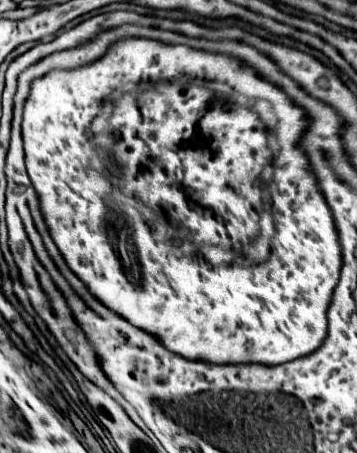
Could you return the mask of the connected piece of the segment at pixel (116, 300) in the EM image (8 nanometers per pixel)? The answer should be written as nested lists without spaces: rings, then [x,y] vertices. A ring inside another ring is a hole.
[[[125,38],[125,40],[121,40],[121,42],[115,42],[115,44],[113,44],[113,46],[111,46],[111,48],[109,48],[109,52],[107,52],[107,54],[105,54],[105,56],[103,56],[103,58],[99,58],[99,60],[97,60],[97,62],[93,62],[93,64],[89,64],[89,66],[85,66],[85,68],[79,68],[79,70],[69,70],[69,72],[67,72],[67,70],[61,70],[61,72],[55,72],[55,70],[53,70],[53,72],[49,72],[49,74],[47,74],[47,76],[43,76],[43,78],[39,78],[39,80],[35,80],[35,82],[33,82],[33,84],[31,84],[31,94],[29,94],[29,98],[27,98],[27,102],[25,102],[25,112],[23,112],[23,142],[25,142],[25,162],[27,162],[27,172],[29,172],[29,176],[31,176],[31,182],[33,182],[33,186],[35,186],[35,190],[37,190],[37,194],[39,194],[39,198],[41,198],[41,210],[43,210],[43,216],[45,216],[45,222],[47,222],[47,226],[49,226],[49,230],[51,230],[51,234],[53,234],[53,238],[55,238],[55,244],[57,244],[57,246],[59,246],[59,250],[61,250],[61,254],[63,254],[63,258],[65,258],[65,262],[67,262],[67,266],[69,266],[69,268],[71,268],[71,270],[73,270],[73,272],[75,272],[75,274],[77,274],[77,276],[79,276],[79,278],[81,278],[81,280],[83,280],[83,282],[85,282],[85,284],[87,284],[87,288],[89,288],[89,290],[91,290],[91,292],[93,292],[93,294],[95,294],[95,296],[97,296],[97,298],[99,298],[99,300],[101,300],[101,302],[103,302],[103,304],[105,304],[105,306],[109,306],[109,308],[111,308],[111,310],[115,310],[115,312],[117,312],[117,314],[121,314],[121,316],[123,316],[123,318],[127,318],[127,320],[129,320],[129,322],[131,322],[131,324],[133,324],[133,326],[139,326],[139,328],[143,328],[143,330],[147,330],[147,332],[151,332],[151,334],[155,334],[155,336],[157,336],[157,338],[159,338],[159,340],[161,340],[161,342],[163,342],[163,344],[165,344],[165,346],[167,346],[167,348],[169,348],[169,350],[175,350],[175,354],[181,354],[181,356],[185,356],[185,358],[189,358],[189,360],[209,360],[209,362],[215,362],[215,364],[239,364],[239,362],[261,362],[261,364],[269,364],[269,366],[271,366],[271,364],[279,364],[279,362],[287,362],[287,360],[295,360],[295,358],[299,358],[299,356],[303,356],[303,354],[309,354],[309,352],[311,352],[311,350],[315,350],[315,348],[319,348],[319,344],[321,344],[321,342],[323,342],[323,338],[325,338],[325,336],[327,336],[327,322],[313,322],[313,318],[327,318],[327,316],[325,316],[325,312],[327,312],[327,306],[329,306],[329,302],[331,302],[331,294],[333,294],[333,288],[335,288],[335,284],[337,284],[337,280],[339,280],[339,266],[341,266],[341,254],[339,254],[339,242],[337,242],[337,234],[335,234],[335,224],[333,224],[333,218],[331,218],[331,212],[329,212],[329,206],[327,206],[327,203],[326,203],[326,200],[325,200],[325,198],[324,198],[324,196],[323,196],[323,193],[322,193],[322,192],[321,192],[321,189],[320,189],[320,188],[319,188],[319,186],[318,186],[318,184],[317,184],[317,180],[316,180],[316,178],[315,178],[315,175],[314,175],[314,174],[313,174],[313,171],[312,171],[312,168],[311,168],[311,166],[309,166],[309,162],[307,162],[307,158],[305,158],[305,152],[304,152],[304,151],[303,151],[303,150],[301,150],[301,148],[300,148],[300,149],[299,149],[299,142],[300,142],[300,141],[301,141],[301,138],[302,138],[302,135],[303,135],[303,133],[304,133],[304,131],[305,131],[305,130],[306,130],[306,128],[307,128],[307,127],[308,127],[308,125],[309,125],[309,121],[308,121],[308,120],[307,120],[307,116],[305,116],[305,111],[304,111],[304,110],[301,110],[301,108],[299,108],[299,107],[298,107],[298,106],[295,106],[295,104],[293,104],[293,102],[291,102],[291,100],[289,100],[289,97],[288,97],[288,96],[287,96],[287,95],[286,95],[286,94],[285,94],[285,93],[284,93],[284,92],[283,92],[283,91],[282,91],[282,90],[279,90],[279,88],[277,88],[277,86],[275,86],[275,85],[274,85],[274,84],[271,84],[271,82],[268,82],[268,81],[266,81],[266,80],[264,80],[264,79],[260,79],[260,77],[258,77],[258,76],[257,76],[257,74],[256,74],[256,71],[255,71],[255,70],[254,70],[254,69],[253,69],[253,68],[251,68],[251,67],[250,67],[250,66],[248,66],[248,65],[247,65],[247,64],[245,64],[245,63],[243,63],[243,62],[242,62],[242,61],[241,61],[241,60],[239,60],[239,59],[237,59],[237,58],[235,58],[235,57],[232,57],[232,56],[229,56],[229,55],[225,55],[225,54],[209,54],[209,52],[199,52],[199,50],[193,50],[193,48],[187,48],[187,46],[169,46],[169,44],[161,44],[161,42],[155,42],[155,40],[139,40],[139,38]],[[129,82],[139,82],[139,83],[142,83],[142,84],[141,84],[141,90],[140,90],[140,91],[139,91],[139,93],[142,93],[142,92],[143,92],[143,91],[147,91],[147,92],[143,92],[143,94],[125,94],[125,96],[123,96],[123,98],[121,98],[121,100],[117,100],[117,102],[115,102],[115,108],[113,108],[113,128],[115,128],[115,134],[117,134],[117,140],[119,140],[119,144],[117,144],[117,146],[115,146],[115,152],[113,152],[113,158],[111,158],[111,154],[107,154],[107,152],[105,152],[105,150],[103,150],[103,148],[99,148],[99,146],[95,146],[95,144],[93,144],[93,142],[91,142],[91,136],[93,136],[93,134],[91,134],[91,124],[93,124],[93,120],[95,120],[95,118],[97,118],[97,116],[99,116],[99,114],[101,114],[101,106],[103,106],[103,102],[105,102],[105,98],[109,98],[109,96],[111,96],[111,94],[113,94],[113,90],[115,90],[115,88],[119,88],[119,86],[125,86],[125,84],[129,84]],[[271,105],[272,105],[272,108],[274,108],[274,110],[275,110],[275,113],[276,113],[276,114],[277,114],[277,116],[278,116],[278,117],[279,117],[279,120],[278,120],[278,123],[277,123],[277,125],[276,125],[276,127],[275,127],[275,128],[273,128],[273,129],[272,129],[272,130],[270,130],[270,131],[272,131],[272,132],[273,132],[273,133],[274,133],[274,134],[275,134],[275,138],[276,138],[276,140],[277,140],[277,141],[278,141],[278,142],[279,142],[279,145],[280,145],[280,149],[281,149],[281,150],[280,150],[280,153],[279,153],[279,155],[278,155],[278,156],[277,156],[277,157],[276,157],[276,158],[275,158],[275,159],[273,159],[273,160],[271,160],[271,150],[270,150],[270,149],[271,149],[271,145],[268,145],[268,146],[267,146],[267,135],[266,135],[266,134],[264,134],[264,130],[263,130],[263,129],[264,129],[264,128],[265,128],[265,125],[264,125],[264,124],[261,124],[261,121],[262,121],[262,122],[265,122],[265,123],[267,123],[267,119],[266,119],[266,118],[267,118],[267,117],[271,117]],[[253,126],[257,126],[257,132],[253,132],[253,134],[247,134],[247,130],[245,130],[245,128],[253,128]],[[270,160],[271,160],[271,170],[273,170],[273,176],[271,176],[271,180],[269,180],[269,182],[267,182],[267,186],[265,186],[265,183],[264,183],[264,180],[263,180],[263,178],[262,178],[262,175],[261,175],[261,174],[262,174],[262,172],[263,172],[263,170],[264,170],[264,169],[265,169],[265,168],[266,168],[266,167],[268,167],[268,166],[269,166],[269,165],[270,165]],[[101,180],[105,180],[105,182],[107,182],[107,180],[113,180],[113,182],[119,182],[119,188],[121,188],[121,190],[123,190],[123,192],[122,192],[122,191],[121,191],[121,190],[120,190],[120,192],[121,192],[121,193],[122,193],[122,195],[123,195],[123,196],[124,196],[124,197],[125,197],[125,200],[126,200],[126,201],[127,201],[127,203],[128,203],[128,204],[124,204],[124,203],[126,203],[126,201],[122,201],[122,204],[119,204],[119,202],[117,202],[117,200],[115,200],[115,199],[118,199],[118,198],[113,198],[113,194],[111,194],[111,192],[99,192],[99,190],[97,190],[97,182],[101,182]],[[264,187],[265,187],[265,190],[267,190],[267,192],[269,192],[269,196],[271,196],[271,200],[269,200],[269,202],[271,202],[271,213],[267,213],[267,211],[266,211],[266,213],[265,213],[265,210],[264,210],[264,211],[263,211],[263,213],[261,213],[261,215],[260,215],[260,225],[261,225],[261,230],[260,230],[260,234],[259,234],[259,235],[258,235],[258,237],[257,237],[257,238],[255,238],[255,239],[254,239],[254,240],[252,240],[252,241],[251,241],[251,242],[250,242],[250,243],[249,243],[249,244],[248,244],[248,242],[249,242],[249,238],[253,238],[253,236],[255,236],[255,234],[257,234],[257,232],[259,232],[259,216],[257,216],[257,214],[259,214],[259,213],[260,213],[260,212],[262,212],[262,210],[263,210],[263,208],[264,208],[264,205],[266,205],[266,201],[265,201],[265,199],[264,199]],[[144,204],[147,204],[147,206],[159,206],[159,208],[161,208],[161,210],[163,210],[163,212],[165,212],[165,214],[167,214],[167,216],[171,216],[171,218],[175,218],[175,220],[179,220],[179,222],[181,222],[181,224],[183,224],[183,226],[185,226],[185,228],[183,228],[183,230],[181,230],[181,232],[175,232],[175,230],[173,230],[173,229],[170,229],[170,231],[169,231],[169,238],[170,238],[170,239],[171,239],[171,240],[167,240],[167,242],[155,242],[155,238],[153,238],[153,234],[151,234],[151,232],[149,232],[149,226],[147,226],[147,222],[145,222],[145,218],[143,218],[143,214],[141,214],[141,212],[140,212],[140,208],[141,208],[141,205],[144,205]],[[177,242],[179,242],[179,243],[180,243],[180,244],[184,244],[184,243],[186,243],[186,242],[190,242],[190,243],[192,243],[192,244],[193,244],[193,245],[195,245],[195,246],[197,246],[197,247],[200,247],[200,246],[201,246],[201,245],[202,245],[202,244],[204,244],[204,243],[208,243],[208,244],[212,244],[212,245],[220,245],[220,246],[222,246],[222,247],[224,247],[224,248],[225,248],[225,249],[233,249],[233,250],[235,250],[235,251],[236,251],[236,252],[239,252],[239,253],[243,253],[243,247],[244,247],[244,245],[246,245],[246,244],[248,244],[248,245],[247,245],[247,247],[245,247],[245,249],[244,249],[244,251],[245,251],[245,254],[246,254],[246,256],[243,256],[243,255],[236,255],[236,253],[235,253],[235,252],[234,252],[234,251],[225,251],[225,250],[224,250],[224,249],[223,249],[223,248],[221,248],[221,247],[218,247],[218,246],[212,246],[212,245],[208,245],[208,244],[204,244],[204,245],[203,245],[203,246],[202,246],[202,248],[201,248],[201,252],[202,252],[202,254],[203,254],[203,256],[175,256],[175,254],[177,254],[177,250],[179,250],[179,248],[181,248],[181,246],[179,246],[179,244],[177,244]]]

